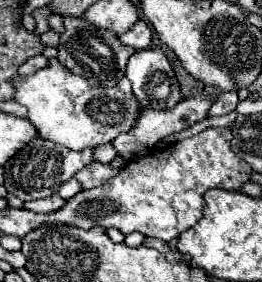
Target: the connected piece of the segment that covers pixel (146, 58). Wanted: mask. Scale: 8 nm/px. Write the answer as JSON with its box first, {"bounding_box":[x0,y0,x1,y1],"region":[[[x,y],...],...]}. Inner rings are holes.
{"bounding_box":[127,49,181,109],"region":[[[161,49],[135,51],[127,63],[127,79],[141,107],[173,109],[181,99],[181,87],[173,67]]]}

